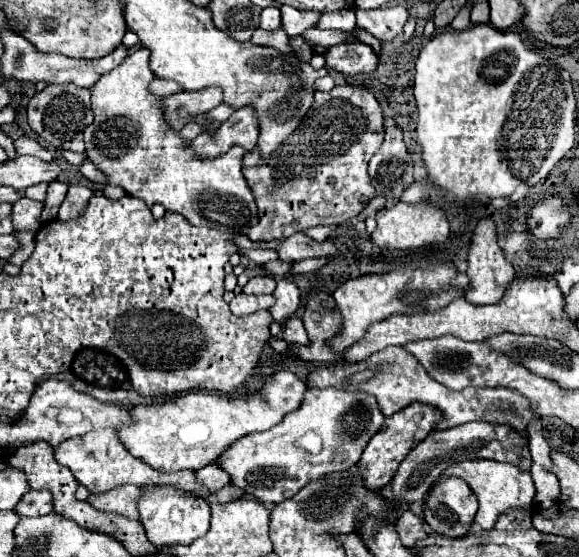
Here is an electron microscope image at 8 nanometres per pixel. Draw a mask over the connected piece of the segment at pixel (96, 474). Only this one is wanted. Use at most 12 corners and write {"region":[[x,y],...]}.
{"region":[[97,429],[54,449],[89,493],[119,485],[195,491],[195,471],[157,473],[115,457],[115,431]]}

